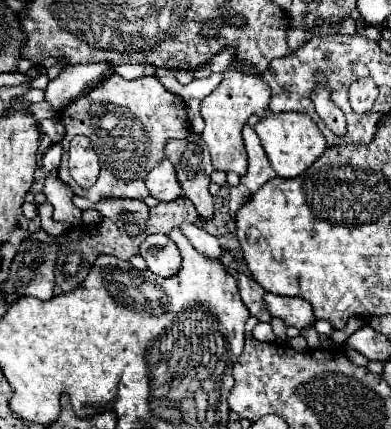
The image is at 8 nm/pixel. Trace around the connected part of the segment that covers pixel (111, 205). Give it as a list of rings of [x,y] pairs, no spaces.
[[[74,195],[74,205],[78,209],[96,209],[104,217],[112,219],[118,227],[126,229],[128,233],[142,233],[142,225],[146,225],[146,213],[148,205],[138,199],[118,199],[118,197],[106,197],[98,203],[90,203],[86,197]]]

